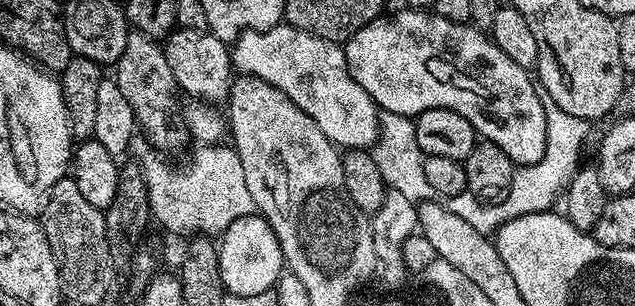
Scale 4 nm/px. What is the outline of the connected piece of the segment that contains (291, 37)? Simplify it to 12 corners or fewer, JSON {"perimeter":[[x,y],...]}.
{"perimeter":[[279,23],[232,45],[239,74],[284,91],[346,151],[380,110],[345,48]]}

